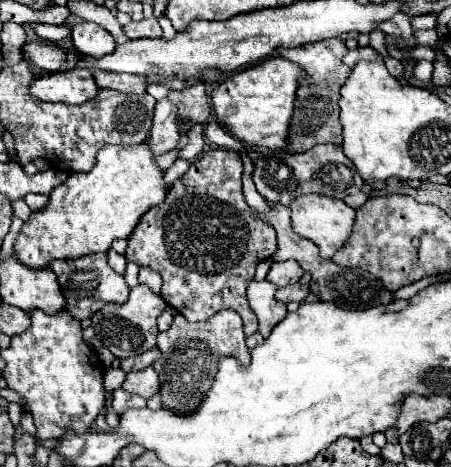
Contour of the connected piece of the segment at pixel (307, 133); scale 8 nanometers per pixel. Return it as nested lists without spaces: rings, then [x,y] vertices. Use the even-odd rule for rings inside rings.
[[[329,38],[329,40],[311,42],[311,44],[297,46],[297,48],[281,48],[277,52],[281,58],[295,62],[299,68],[303,68],[307,72],[307,78],[301,78],[299,90],[295,94],[297,98],[295,98],[295,108],[293,108],[293,116],[289,122],[285,152],[301,154],[317,144],[339,146],[343,136],[341,136],[339,104],[337,102],[341,98],[339,90],[351,74],[351,68],[343,64],[343,56],[347,54],[347,46],[339,38]]]

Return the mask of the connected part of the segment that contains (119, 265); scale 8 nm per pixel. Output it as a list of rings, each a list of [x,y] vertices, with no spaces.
[[[113,248],[107,252],[107,260],[109,260],[109,266],[117,272],[117,274],[125,274],[125,266],[127,266],[127,260],[125,260],[125,256],[121,256],[121,254],[117,254]]]

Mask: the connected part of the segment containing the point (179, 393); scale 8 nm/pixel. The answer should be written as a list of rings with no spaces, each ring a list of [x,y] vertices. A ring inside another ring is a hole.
[[[221,310],[213,318],[197,324],[177,314],[171,328],[167,332],[159,332],[157,348],[161,350],[161,358],[155,360],[151,366],[155,368],[161,380],[161,406],[181,416],[193,414],[197,406],[201,406],[203,396],[209,392],[215,380],[217,364],[221,358],[233,356],[239,360],[241,366],[249,366],[251,362],[249,350],[245,346],[241,316],[235,310]]]

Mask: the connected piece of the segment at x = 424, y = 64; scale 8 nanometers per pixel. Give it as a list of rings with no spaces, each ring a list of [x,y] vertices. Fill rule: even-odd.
[[[421,60],[416,64],[413,70],[413,75],[418,81],[429,81],[432,78],[433,70],[434,67],[431,62],[427,60]]]

